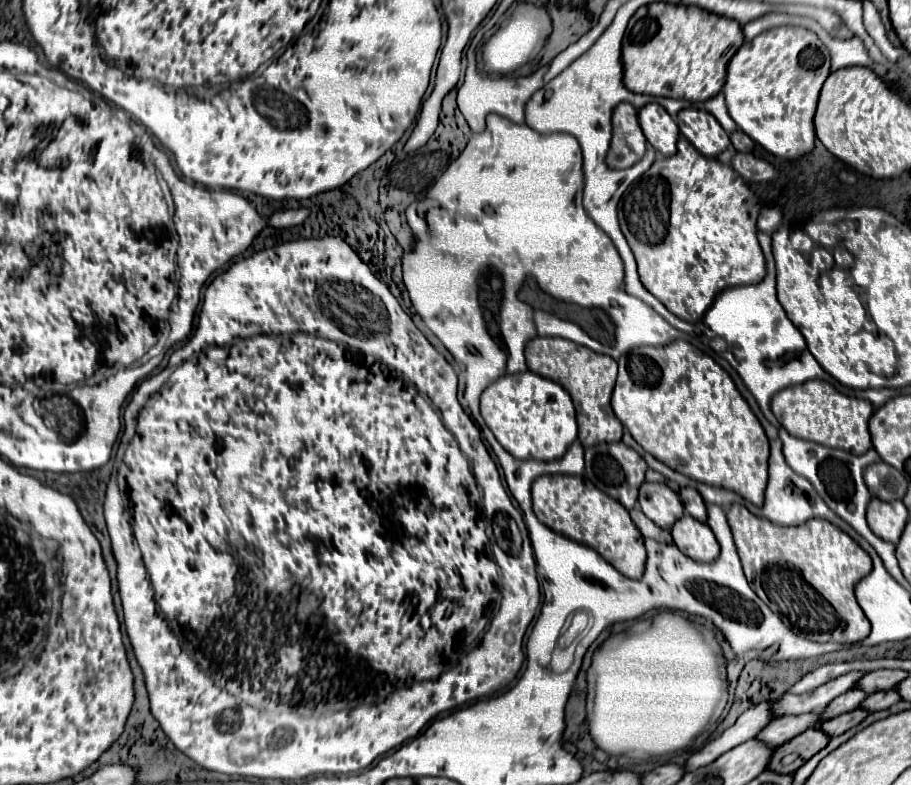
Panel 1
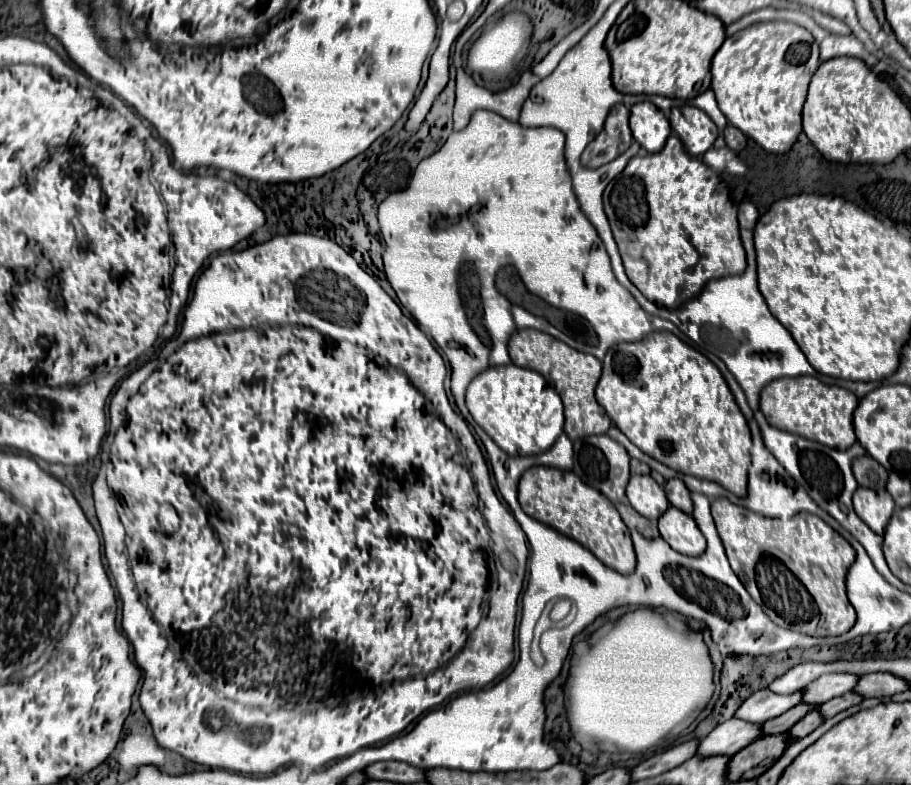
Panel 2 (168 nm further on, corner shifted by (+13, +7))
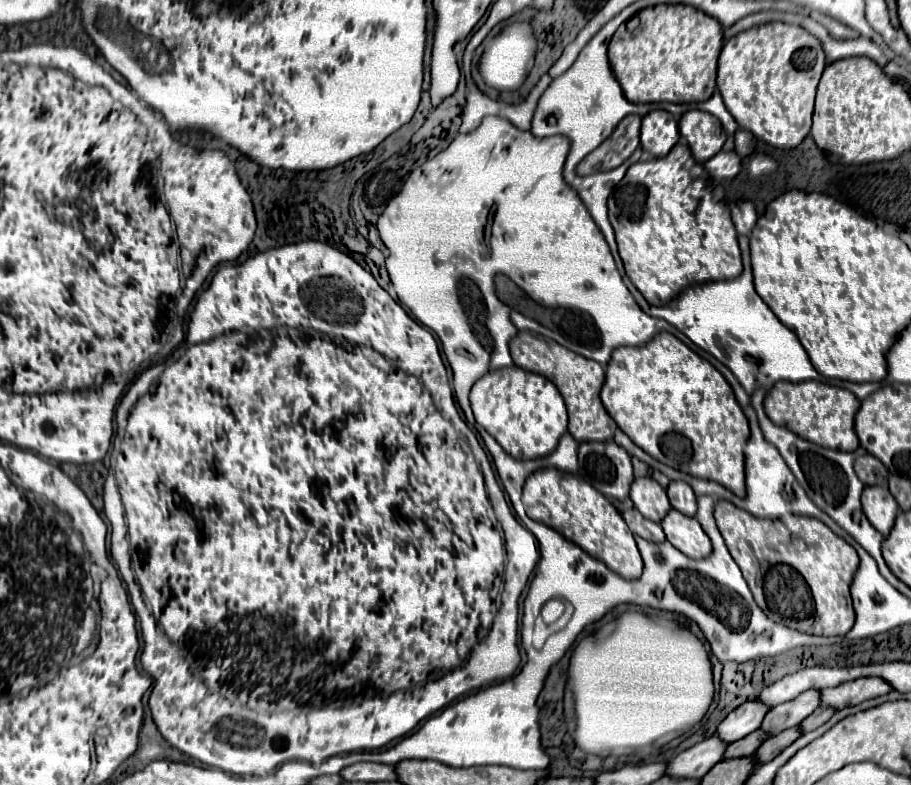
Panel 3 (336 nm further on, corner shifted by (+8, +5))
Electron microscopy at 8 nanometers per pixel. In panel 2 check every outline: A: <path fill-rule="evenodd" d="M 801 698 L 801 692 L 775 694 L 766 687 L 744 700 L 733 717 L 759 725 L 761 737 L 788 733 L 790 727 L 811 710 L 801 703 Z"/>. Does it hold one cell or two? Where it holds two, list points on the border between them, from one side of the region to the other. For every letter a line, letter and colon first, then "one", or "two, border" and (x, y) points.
A: two, border (801, 704), (794, 705), (783, 713), (765, 721), (760, 726)

